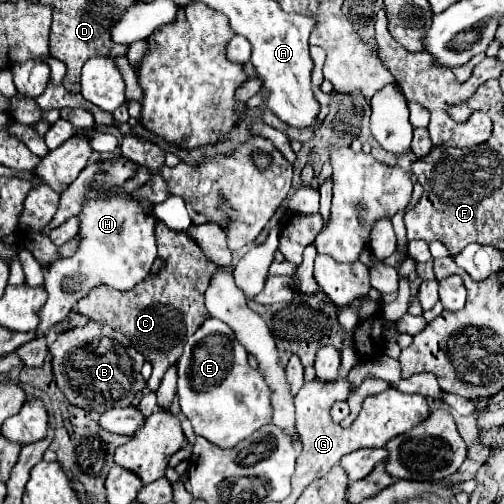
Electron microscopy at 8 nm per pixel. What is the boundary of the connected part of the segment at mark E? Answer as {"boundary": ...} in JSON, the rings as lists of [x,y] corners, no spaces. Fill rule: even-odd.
{"boundary":[[[216,318],[206,320],[184,344],[184,352],[178,358],[176,368],[178,368],[176,370],[178,372],[176,394],[180,400],[180,408],[182,408],[182,414],[190,420],[196,436],[206,438],[208,442],[212,442],[220,448],[232,448],[240,440],[252,436],[260,426],[270,422],[270,414],[272,414],[270,394],[268,394],[270,390],[264,384],[258,370],[250,368],[246,350],[236,342],[236,336],[224,322],[220,322]]]}

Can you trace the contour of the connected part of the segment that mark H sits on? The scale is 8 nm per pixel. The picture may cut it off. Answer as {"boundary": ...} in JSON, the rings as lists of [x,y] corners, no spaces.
{"boundary":[[[106,160],[90,182],[90,192],[86,194],[84,208],[78,214],[78,250],[74,256],[54,262],[44,276],[48,300],[40,312],[40,332],[46,332],[50,326],[62,322],[68,312],[74,310],[76,302],[88,296],[88,292],[96,286],[108,286],[126,292],[150,274],[150,268],[158,258],[154,240],[154,226],[158,218],[154,216],[154,204],[138,202],[130,192],[116,192],[136,176],[136,170],[138,166],[132,160]]]}

